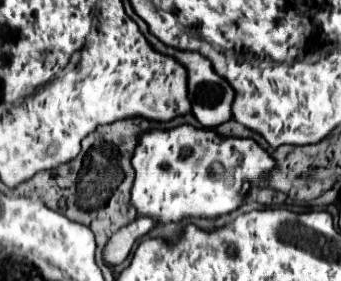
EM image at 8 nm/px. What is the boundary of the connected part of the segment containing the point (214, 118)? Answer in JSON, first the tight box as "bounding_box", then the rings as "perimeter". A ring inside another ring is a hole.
{"bounding_box":[156,47,234,129],"perimeter":[[[164,47],[164,49],[156,49],[156,51],[162,55],[168,55],[168,57],[174,57],[180,65],[186,67],[186,71],[188,71],[188,99],[192,103],[192,113],[204,129],[214,129],[220,123],[230,121],[230,105],[234,99],[234,91],[230,89],[230,85],[226,85],[226,81],[222,81],[222,77],[218,77],[214,73],[214,69],[210,69],[210,61],[202,59],[200,53],[178,51],[172,47]]]}

